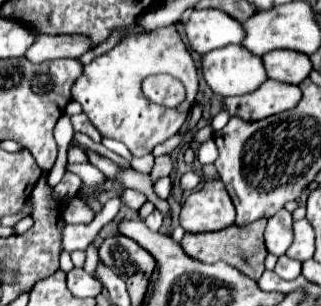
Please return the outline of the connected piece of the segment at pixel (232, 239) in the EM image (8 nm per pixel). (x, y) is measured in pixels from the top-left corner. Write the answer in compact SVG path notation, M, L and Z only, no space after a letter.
M257 219L255 223L251 223L251 227L227 227L223 231L209 231L209 233L185 233L185 237L181 239L181 247L183 251L191 257L191 259L197 259L197 261L203 261L203 263L217 263L217 261L227 261L229 265L231 263L241 263L241 259L245 257L245 267L247 269L239 269L243 275L251 277L253 281L259 281L259 277L263 275L265 267L263 267L263 259L267 255L267 249L265 249L265 243L263 243L263 231L265 231L265 225L267 225L267 219Z

